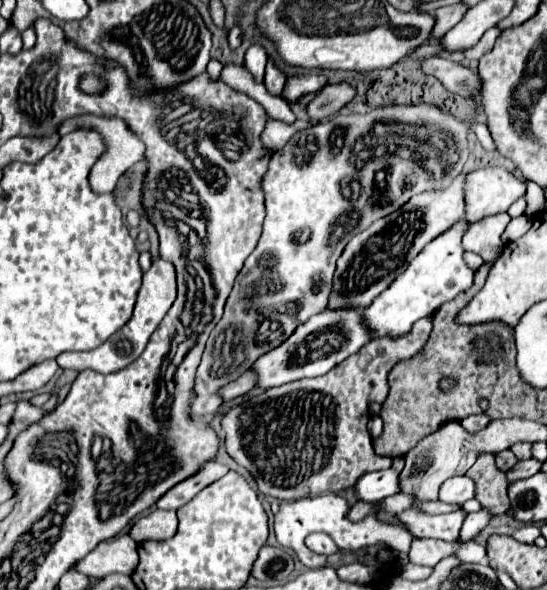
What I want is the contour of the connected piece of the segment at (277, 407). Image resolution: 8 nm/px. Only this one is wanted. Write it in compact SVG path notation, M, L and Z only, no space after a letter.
M430 314L428 318L422 318L414 324L410 336L402 336L402 340L372 340L368 342L368 346L362 346L358 354L352 354L348 356L346 362L338 364L336 368L332 368L330 372L326 372L324 376L318 376L318 378L302 378L302 380L296 380L296 382L290 382L290 384L284 384L284 386L276 386L276 388L270 388L270 390L264 390L252 398L248 398L246 402L242 402L240 406L232 408L224 418L222 418L222 430L224 430L224 436L226 436L226 450L228 454L240 464L244 466L256 480L258 488L262 494L266 496L272 496L272 498L278 498L278 500L298 500L298 498L304 498L304 496L318 496L318 494L330 494L330 492L340 492L342 488L348 488L354 484L354 480L362 474L362 472L372 472L378 470L385 470L391 468L392 458L379 456L374 452L372 448L372 438L370 438L370 432L368 432L368 420L372 416L370 412L370 402L378 402L382 404L388 396L388 372L394 368L396 362L400 360L406 360L406 358L412 358L416 356L424 344L428 342L430 338L430 332L432 332L432 318L434 314Z

